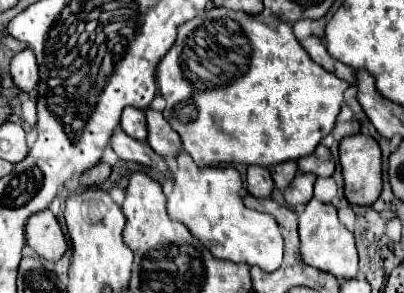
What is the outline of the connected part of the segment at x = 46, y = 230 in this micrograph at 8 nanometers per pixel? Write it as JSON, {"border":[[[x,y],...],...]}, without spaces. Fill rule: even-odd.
{"border":[[[44,208],[44,212],[36,212],[28,218],[26,224],[26,242],[34,248],[34,252],[46,260],[60,260],[68,248],[68,242],[62,234],[62,228],[56,216]]]}

